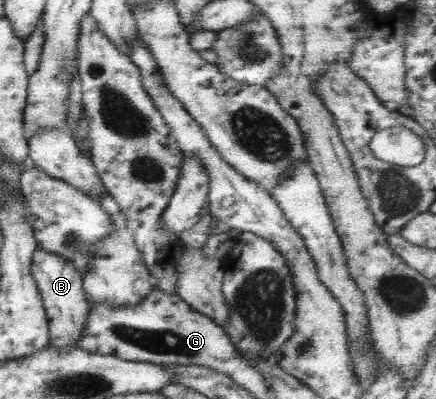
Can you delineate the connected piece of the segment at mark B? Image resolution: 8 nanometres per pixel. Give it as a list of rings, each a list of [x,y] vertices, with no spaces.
[[[40,245],[36,246],[33,254],[30,272],[39,288],[46,317],[49,324],[49,339],[55,348],[75,348],[77,340],[83,335],[83,330],[90,315],[90,306],[85,300],[82,285],[82,274],[77,268],[56,253],[42,251]]]

